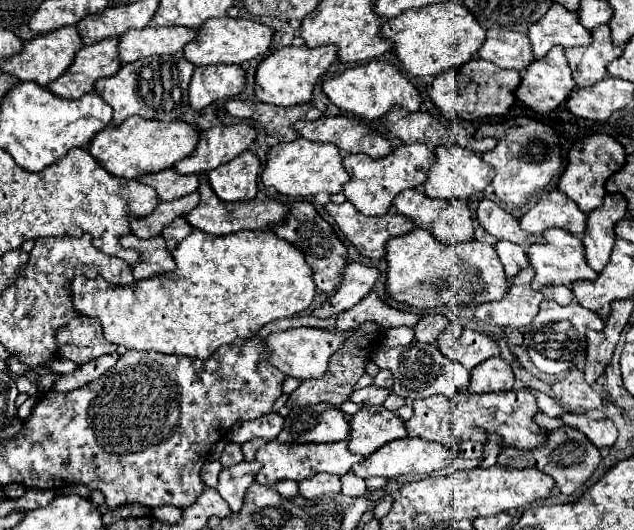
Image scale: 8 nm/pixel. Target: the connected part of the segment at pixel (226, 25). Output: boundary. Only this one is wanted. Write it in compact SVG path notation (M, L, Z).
M221 17L221 19L209 19L199 27L199 37L197 41L189 43L183 49L185 59L189 59L193 65L215 65L215 63L243 63L251 61L259 55L265 55L273 43L275 31L269 25L257 23L253 19L231 19L231 17Z

